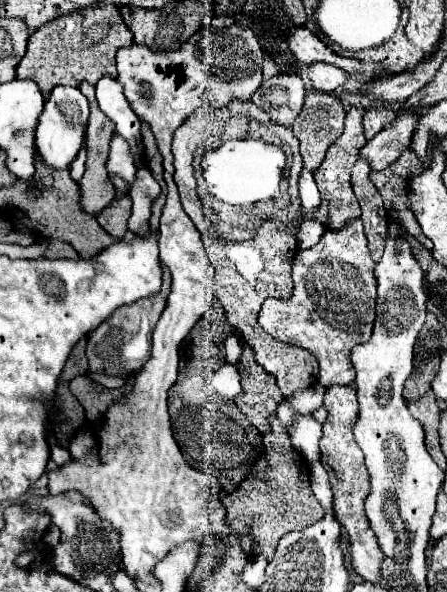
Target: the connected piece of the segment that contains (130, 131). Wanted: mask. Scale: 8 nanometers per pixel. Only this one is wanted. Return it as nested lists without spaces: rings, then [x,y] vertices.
[[[105,75],[99,79],[99,83],[95,87],[97,87],[97,101],[99,101],[101,111],[115,123],[115,133],[121,135],[125,141],[129,141],[129,145],[133,147],[133,157],[135,157],[137,167],[147,169],[145,157],[141,155],[141,143],[143,143],[141,121],[131,111],[119,81]]]

